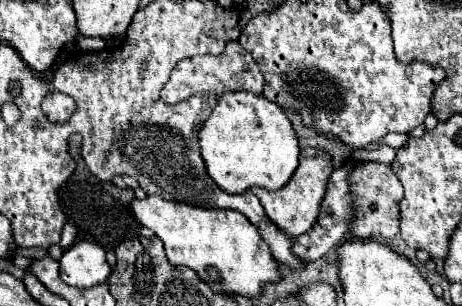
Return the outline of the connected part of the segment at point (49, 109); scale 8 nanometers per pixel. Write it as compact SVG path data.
M50 92L44 96L41 107L50 122L64 124L74 112L74 100L67 94Z

